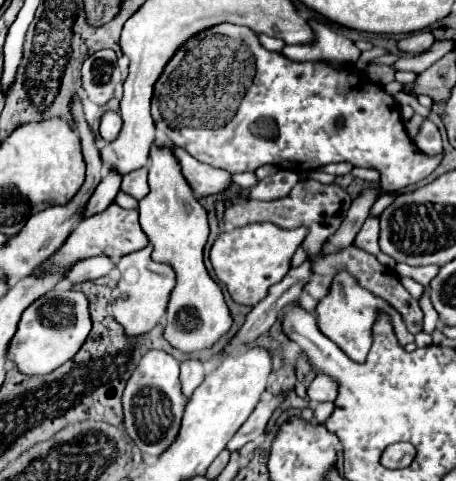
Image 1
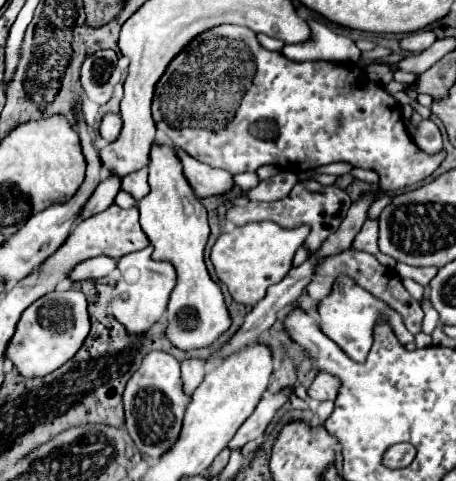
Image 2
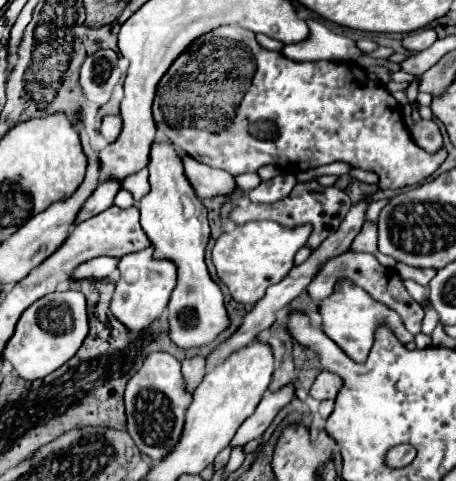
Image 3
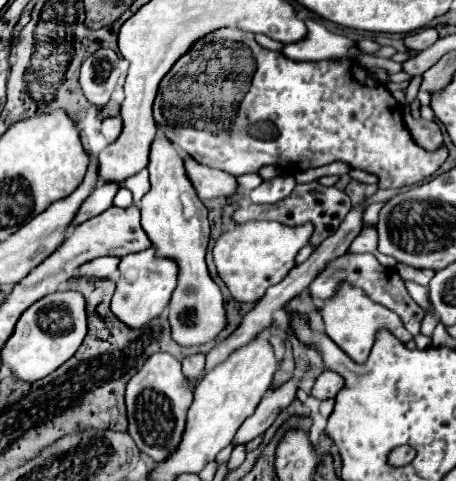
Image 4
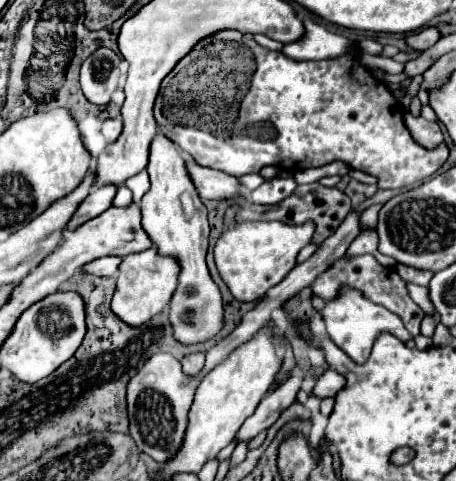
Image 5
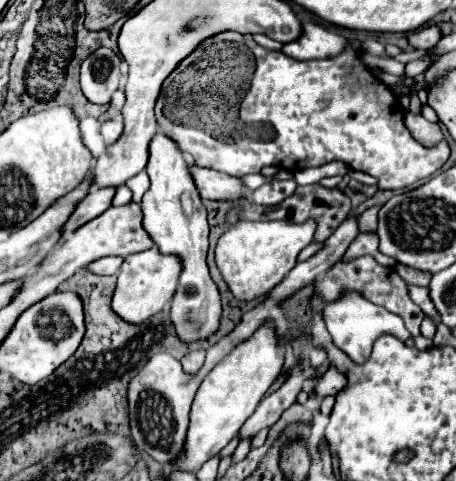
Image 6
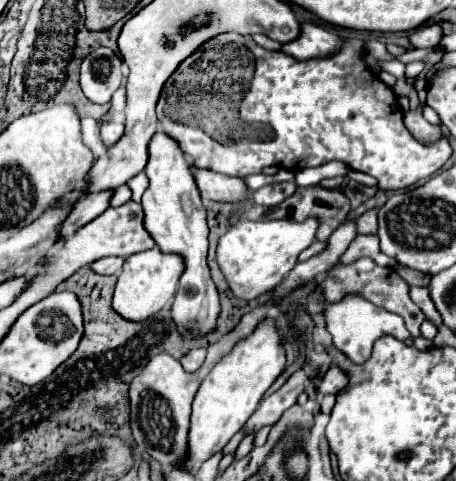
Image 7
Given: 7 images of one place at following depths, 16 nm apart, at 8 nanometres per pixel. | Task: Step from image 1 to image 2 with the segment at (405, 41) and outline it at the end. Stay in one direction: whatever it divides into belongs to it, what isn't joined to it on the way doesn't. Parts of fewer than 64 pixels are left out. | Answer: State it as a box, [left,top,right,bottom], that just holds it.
[400,30,436,54]

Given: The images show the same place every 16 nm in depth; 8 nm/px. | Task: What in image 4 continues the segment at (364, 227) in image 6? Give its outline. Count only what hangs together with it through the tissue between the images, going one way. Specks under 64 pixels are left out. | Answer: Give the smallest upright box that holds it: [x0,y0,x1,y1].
[362,204,384,226]

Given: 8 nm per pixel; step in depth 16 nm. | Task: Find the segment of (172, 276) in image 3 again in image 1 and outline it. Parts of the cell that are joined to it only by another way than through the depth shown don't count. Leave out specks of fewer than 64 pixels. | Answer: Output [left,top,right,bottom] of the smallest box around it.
[112,246,176,336]

